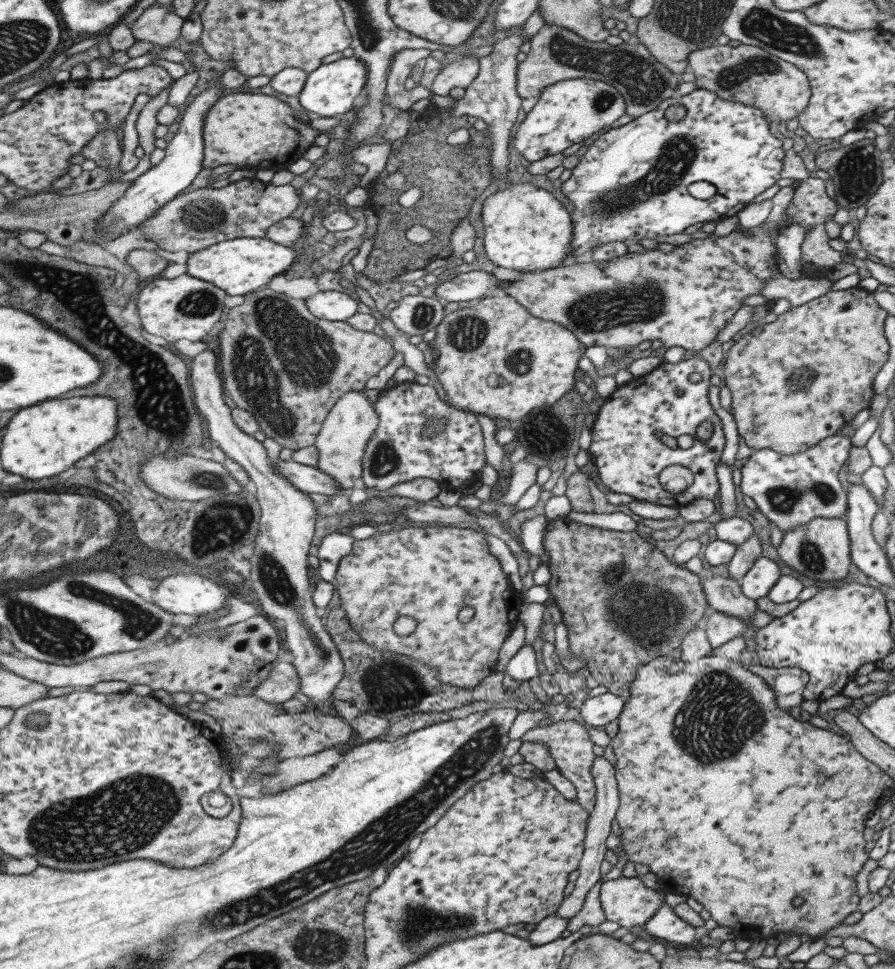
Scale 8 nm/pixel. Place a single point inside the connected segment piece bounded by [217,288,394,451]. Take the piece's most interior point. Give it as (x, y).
(285, 367)

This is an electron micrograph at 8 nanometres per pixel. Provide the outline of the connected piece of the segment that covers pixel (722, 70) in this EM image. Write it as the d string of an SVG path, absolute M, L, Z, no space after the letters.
M713 45L694 50L687 57L687 66L695 76L697 89L709 90L723 99L757 108L772 124L791 120L807 107L810 98L808 77L794 64L781 60L762 48L751 45Z

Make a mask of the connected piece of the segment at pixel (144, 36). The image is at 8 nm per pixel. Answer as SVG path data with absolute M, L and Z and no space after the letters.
M161 3L147 5L139 17L130 23L134 40L143 40L168 47L180 34L184 23L171 8Z

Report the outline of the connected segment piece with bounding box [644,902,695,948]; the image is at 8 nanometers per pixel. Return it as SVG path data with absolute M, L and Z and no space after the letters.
M662 902L657 912L645 923L645 930L651 937L675 943L679 948L689 946L695 940L695 930L679 919L673 909Z

